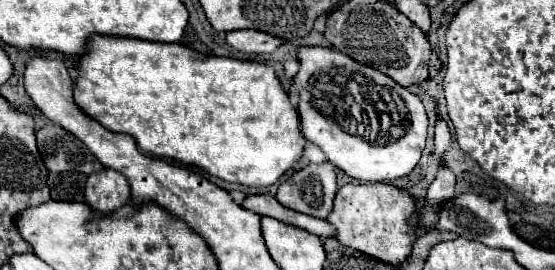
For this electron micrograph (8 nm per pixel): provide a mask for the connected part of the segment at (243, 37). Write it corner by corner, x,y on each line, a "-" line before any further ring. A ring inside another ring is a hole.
243,29
243,31
231,31
227,33
227,43
243,53
273,53
277,47
281,47
285,41
281,37
273,37
269,33
257,31
257,29

